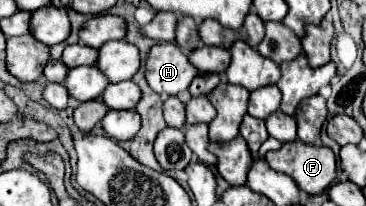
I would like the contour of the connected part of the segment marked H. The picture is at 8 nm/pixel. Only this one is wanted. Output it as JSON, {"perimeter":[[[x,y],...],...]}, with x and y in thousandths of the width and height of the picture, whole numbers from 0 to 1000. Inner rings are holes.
{"perimeter":[[[470,204],[415,223],[399,282],[399,388],[437,466],[486,466],[514,437],[536,359],[541,340],[519,311],[514,272]]]}

